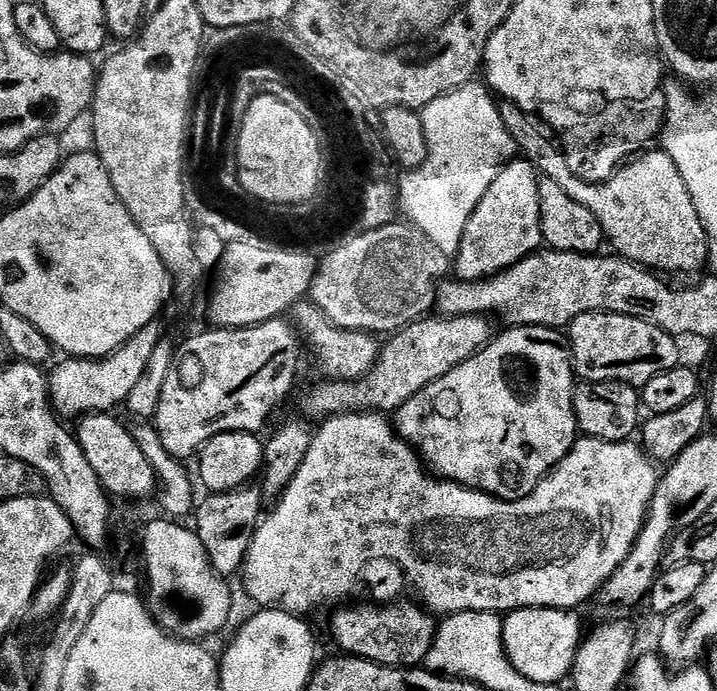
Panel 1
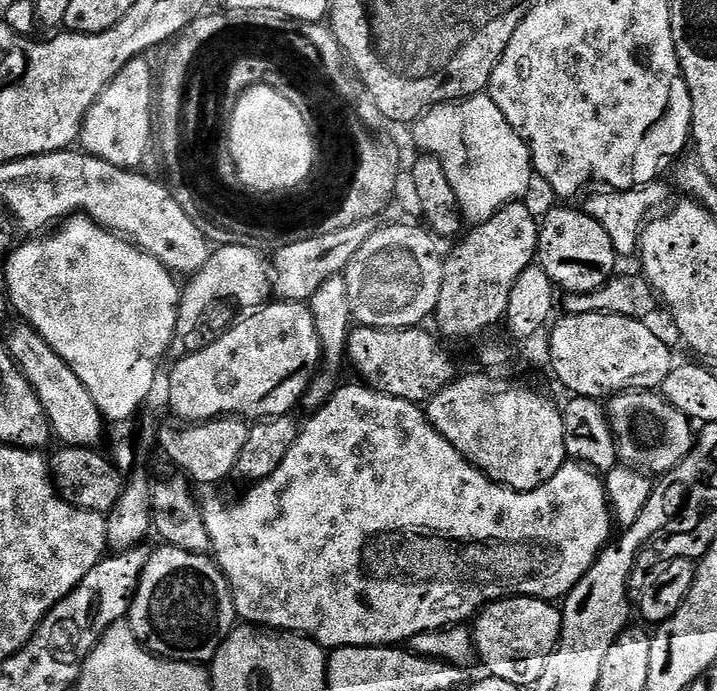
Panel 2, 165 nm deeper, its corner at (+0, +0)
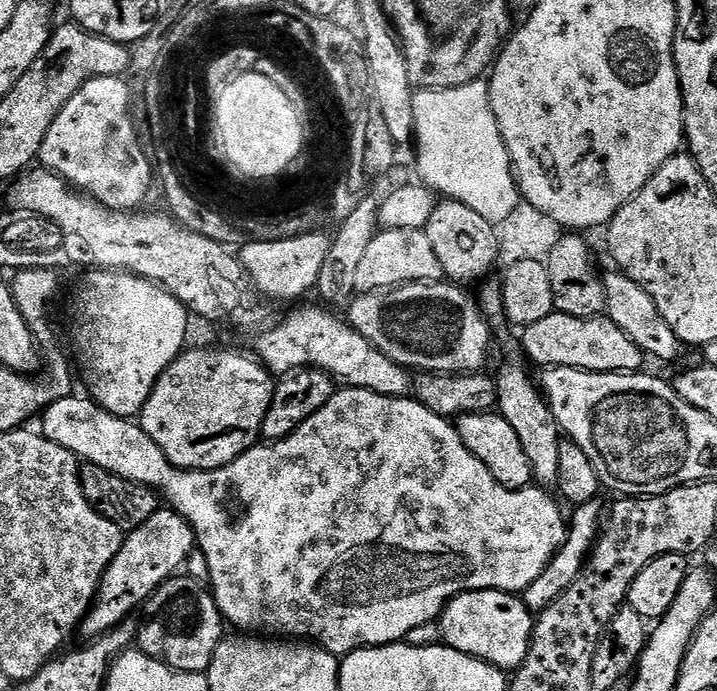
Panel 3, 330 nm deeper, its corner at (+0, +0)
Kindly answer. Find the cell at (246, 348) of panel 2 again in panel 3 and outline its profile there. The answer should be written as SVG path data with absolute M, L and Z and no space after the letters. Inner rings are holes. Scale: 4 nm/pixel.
M319 307L296 308L281 324L276 324L273 328L265 327L259 333L261 336L256 340L254 352L269 372L283 378L311 366L320 368L333 378L341 376L347 387L370 390L374 394L390 398L408 396L413 391L414 380L409 369L386 358L382 350L362 338L362 334L358 334L358 330L354 330L347 319L340 317L339 320L332 313L335 311Z

